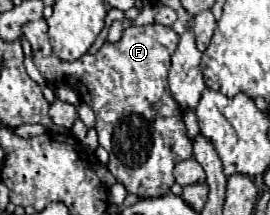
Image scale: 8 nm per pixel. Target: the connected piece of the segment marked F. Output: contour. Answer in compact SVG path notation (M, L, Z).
M44 19L32 21L24 25L24 37L32 45L34 53L34 65L42 73L42 77L50 85L60 85L66 83L76 93L80 99L96 113L96 131L100 137L100 145L110 153L108 169L110 173L124 183L128 193L140 195L140 197L160 197L170 191L172 185L172 171L174 165L186 157L192 157L192 139L186 135L186 125L182 121L182 111L178 109L178 103L174 97L170 97L168 85L168 69L170 69L170 57L178 45L180 35L172 27L164 25L132 25L124 29L122 37L116 43L106 41L98 53L82 55L76 61L60 61L54 57L52 45L48 41L48 25Z

